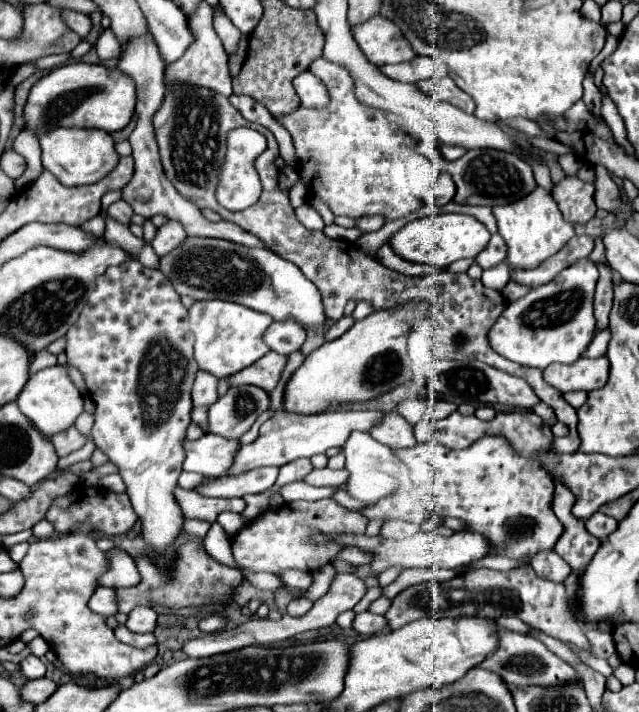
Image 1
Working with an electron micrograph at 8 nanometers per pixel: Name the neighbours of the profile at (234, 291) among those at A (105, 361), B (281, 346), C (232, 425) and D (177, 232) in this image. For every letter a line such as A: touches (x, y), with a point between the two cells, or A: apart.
A: touches (169, 282)
B: touches (295, 322)
C: apart
D: touches (173, 248)

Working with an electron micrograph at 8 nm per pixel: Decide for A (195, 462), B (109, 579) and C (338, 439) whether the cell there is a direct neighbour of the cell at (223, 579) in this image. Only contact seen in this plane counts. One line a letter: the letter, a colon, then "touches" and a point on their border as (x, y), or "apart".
A: apart
B: touches (138, 573)
C: apart

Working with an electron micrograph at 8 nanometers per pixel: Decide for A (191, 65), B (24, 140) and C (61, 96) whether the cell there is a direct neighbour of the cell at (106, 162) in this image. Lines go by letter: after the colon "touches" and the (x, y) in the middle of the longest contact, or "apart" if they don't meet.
A: apart
B: touches (39, 150)
C: touches (75, 127)

